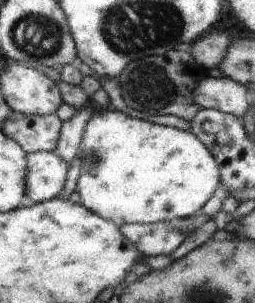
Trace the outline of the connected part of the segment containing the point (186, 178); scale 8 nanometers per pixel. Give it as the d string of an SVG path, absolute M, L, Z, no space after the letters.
M95 110L85 123L76 158L80 162L74 191L83 208L120 227L123 223L148 225L199 213L220 182L218 166L208 148L192 132L159 126L121 111Z

